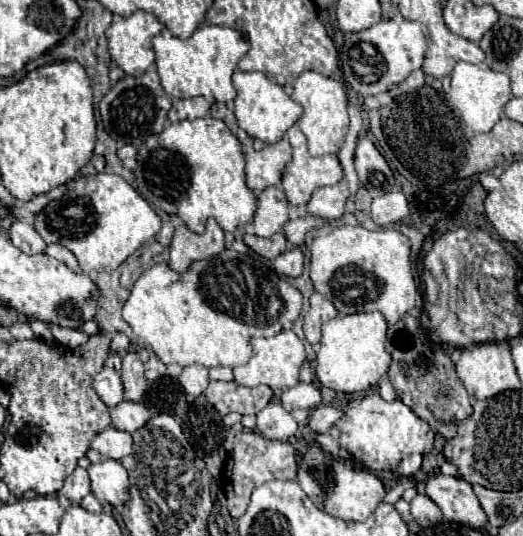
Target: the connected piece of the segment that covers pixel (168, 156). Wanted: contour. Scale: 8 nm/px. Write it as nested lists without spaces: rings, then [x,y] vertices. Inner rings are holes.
[[[211,116],[169,124],[161,134],[149,136],[139,148],[135,178],[149,204],[177,216],[181,210],[181,220],[195,234],[205,230],[207,218],[215,218],[225,232],[245,228],[257,210],[257,196],[245,182],[241,144],[223,120]]]

